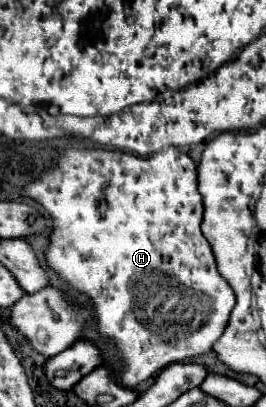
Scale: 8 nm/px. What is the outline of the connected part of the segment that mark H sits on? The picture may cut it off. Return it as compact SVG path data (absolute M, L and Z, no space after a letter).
M70 140L67 143L67 148L63 152L59 152L57 166L53 170L45 172L37 182L25 186L23 194L37 200L51 214L53 234L51 234L51 244L47 248L47 262L77 292L91 298L91 304L93 304L93 310L95 310L95 316L99 322L99 332L103 336L115 340L119 354L125 360L125 372L123 372L121 380L127 388L135 388L139 382L151 378L155 372L159 372L175 362L181 362L185 358L191 358L191 356L211 350L211 346L223 334L223 330L227 326L229 314L235 306L235 292L229 286L229 282L219 274L213 250L201 232L201 220L203 220L205 206L203 206L203 196L197 190L197 168L187 154L179 152L177 148L167 148L165 152L157 152L149 158L141 158L141 156L133 156L129 152L103 149L97 145L83 145L82 143L81 145L79 146L78 141Z

